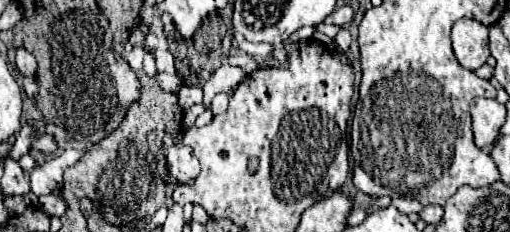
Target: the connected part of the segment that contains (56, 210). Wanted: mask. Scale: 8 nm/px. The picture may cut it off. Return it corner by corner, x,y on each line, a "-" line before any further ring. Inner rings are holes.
48,194
48,196
40,196
40,208
48,216
64,216
68,206
66,206
66,200
60,194

